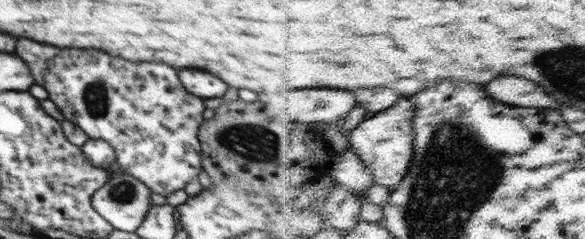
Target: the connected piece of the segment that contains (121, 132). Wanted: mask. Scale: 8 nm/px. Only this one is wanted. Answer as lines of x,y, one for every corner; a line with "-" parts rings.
18,40
16,44
16,54
20,54
20,58
30,66
30,72
34,77
36,84
44,87
48,91
48,99
52,100
56,106
62,110
62,114
66,120
78,124
78,126
90,137
105,140
112,145
116,153
116,161
120,164
123,172
129,176
142,182
150,191
161,194
165,198
172,194
175,190
182,190
186,185
194,179
198,179
200,171
203,170
201,165
201,144
198,140
198,130
200,124
204,121
202,112
206,110
204,99
190,94
178,80
178,72
176,68
168,66
168,64
156,64
156,62
128,62
124,58
110,58
103,51
95,49
82,50
78,48
64,48
64,56
62,56
62,48
56,46
48,46
48,44
40,44
40,42
32,42
32,40

